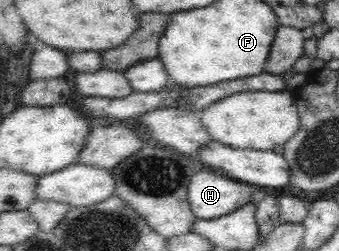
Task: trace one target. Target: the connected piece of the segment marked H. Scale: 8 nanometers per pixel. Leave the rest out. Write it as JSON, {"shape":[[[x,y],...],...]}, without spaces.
{"shape":[[[200,171],[189,181],[187,200],[196,217],[216,219],[250,203],[256,190],[252,184],[224,174]]]}

